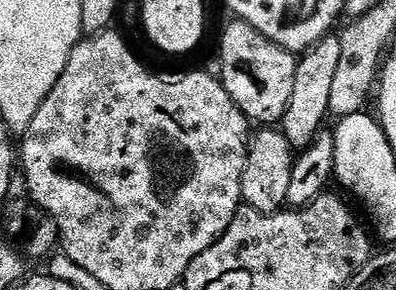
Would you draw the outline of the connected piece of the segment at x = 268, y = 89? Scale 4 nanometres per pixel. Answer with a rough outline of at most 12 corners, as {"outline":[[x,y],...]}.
{"outline":[[242,24],[220,38],[227,101],[260,128],[284,119],[297,59]]}

